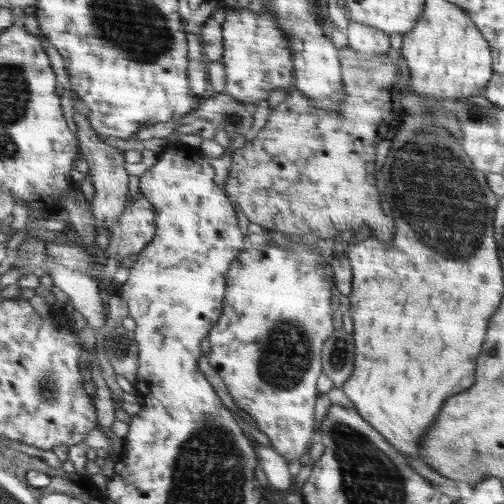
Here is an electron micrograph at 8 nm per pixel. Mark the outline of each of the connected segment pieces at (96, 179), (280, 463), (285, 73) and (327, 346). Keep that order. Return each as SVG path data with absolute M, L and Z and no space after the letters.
M74 108L76 123L76 136L81 141L82 156L89 164L88 177L91 178L92 186L95 189L93 200L90 203L91 211L98 227L112 227L112 223L122 215L122 209L130 203L130 161L126 151L106 145L100 137L94 133L87 116L80 114Z
M250 440L250 444L254 454L260 460L260 467L266 473L269 488L276 493L286 492L294 482L294 477L289 472L289 462L272 447L266 447L254 440Z
M256 7L230 10L222 23L222 37L221 62L226 70L226 95L256 105L260 100L267 100L272 89L284 88L288 92L294 87L294 64L285 42L286 36L271 13Z
M334 329L323 344L321 359L323 373L332 380L336 388L341 388L354 370L352 336L344 330Z

